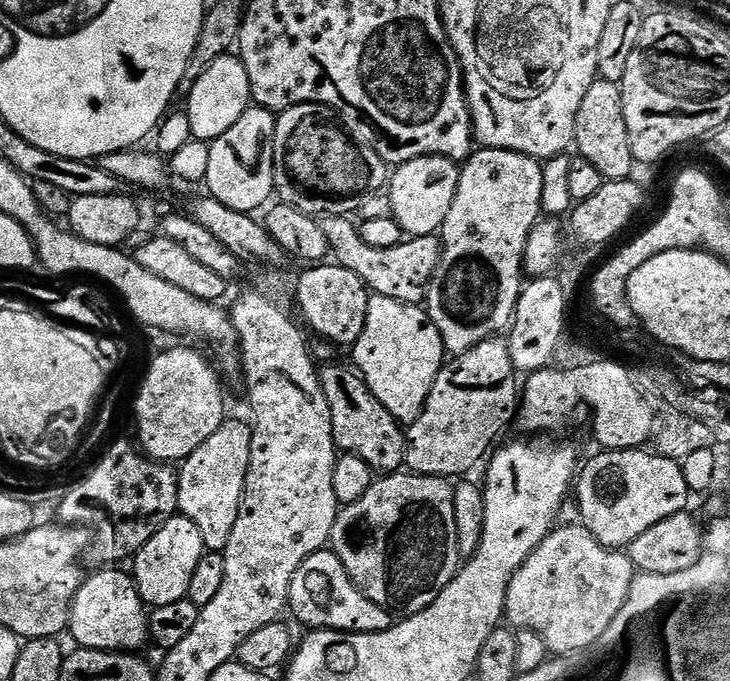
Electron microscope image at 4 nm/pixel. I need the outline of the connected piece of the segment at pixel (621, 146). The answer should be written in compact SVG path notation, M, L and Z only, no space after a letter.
M599 78L593 82L590 90L586 90L586 98L582 98L582 106L578 106L578 118L574 122L574 134L576 135L575 151L582 158L586 158L586 162L590 162L592 169L598 174L602 174L605 180L626 180L633 175L634 161L630 150L630 136L626 130L626 116L622 114L622 94L619 84Z

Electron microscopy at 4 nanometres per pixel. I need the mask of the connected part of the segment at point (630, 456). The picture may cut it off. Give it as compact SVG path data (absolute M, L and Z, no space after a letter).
M604 450L599 453L601 456L594 457L585 468L583 465L579 469L578 479L574 484L574 500L576 496L576 504L580 507L579 519L584 527L590 530L590 534L594 534L596 541L605 548L627 549L640 534L662 522L663 519L670 518L671 515L685 511L689 507L687 504L690 489L684 477L683 467L675 460L662 458L651 451L648 451L649 453L646 451L648 450L624 452Z

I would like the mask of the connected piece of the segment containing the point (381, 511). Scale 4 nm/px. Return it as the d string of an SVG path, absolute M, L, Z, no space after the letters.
M404 470L373 479L370 490L366 490L358 502L343 505L337 511L330 551L342 562L353 586L379 608L387 608L401 617L426 610L462 564L454 522L453 485L443 476L418 476Z

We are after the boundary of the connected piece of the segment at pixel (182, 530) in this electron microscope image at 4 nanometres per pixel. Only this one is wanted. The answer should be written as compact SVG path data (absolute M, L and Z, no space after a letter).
M177 514L156 529L150 542L146 542L146 546L142 546L142 550L134 557L136 589L145 605L157 608L185 599L190 590L190 577L194 575L194 569L205 551L202 534L198 534L198 526L194 526L190 518Z

